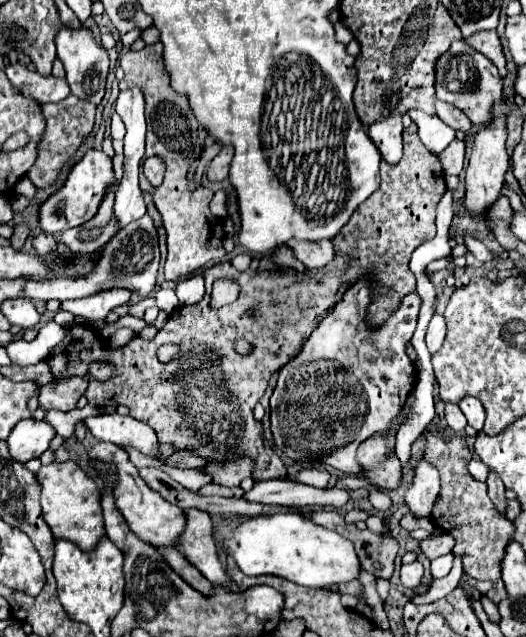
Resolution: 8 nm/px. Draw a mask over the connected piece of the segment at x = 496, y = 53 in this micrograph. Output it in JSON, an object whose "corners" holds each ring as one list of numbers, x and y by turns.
{"corners":[[480,31,480,33,474,33,472,37,468,37,466,41,474,49,478,49,482,55,486,55,498,67,500,75,506,77,506,61,504,61,502,43,500,43,500,37,496,31]]}

